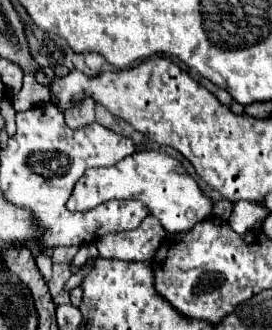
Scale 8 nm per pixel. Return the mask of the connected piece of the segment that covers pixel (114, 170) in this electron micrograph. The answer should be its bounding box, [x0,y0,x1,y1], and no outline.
[68,151,214,233]

